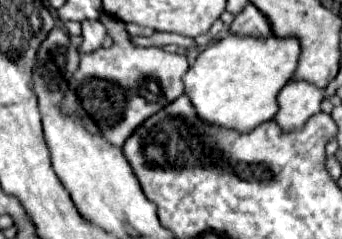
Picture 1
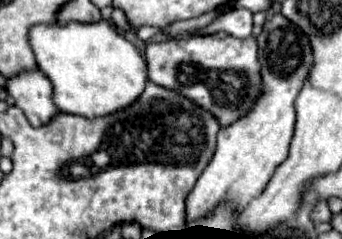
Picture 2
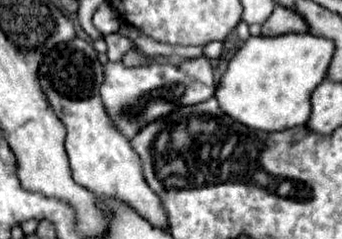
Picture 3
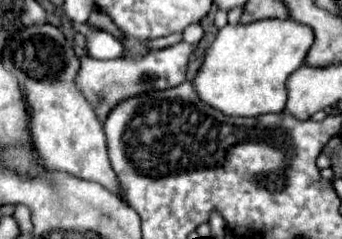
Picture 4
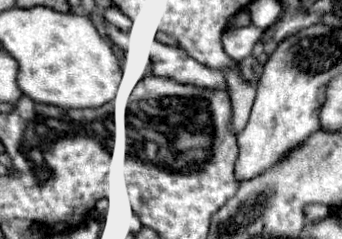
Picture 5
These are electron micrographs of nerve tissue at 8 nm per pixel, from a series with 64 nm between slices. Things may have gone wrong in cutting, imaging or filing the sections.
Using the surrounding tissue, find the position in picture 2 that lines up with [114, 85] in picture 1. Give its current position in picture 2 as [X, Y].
[225, 75]

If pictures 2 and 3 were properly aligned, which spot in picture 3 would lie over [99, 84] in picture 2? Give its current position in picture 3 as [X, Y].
[258, 103]

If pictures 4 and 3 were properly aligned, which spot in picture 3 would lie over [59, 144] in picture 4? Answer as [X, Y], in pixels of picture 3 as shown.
[89, 156]

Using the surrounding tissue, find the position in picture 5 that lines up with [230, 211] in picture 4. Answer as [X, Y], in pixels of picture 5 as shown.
[90, 205]

